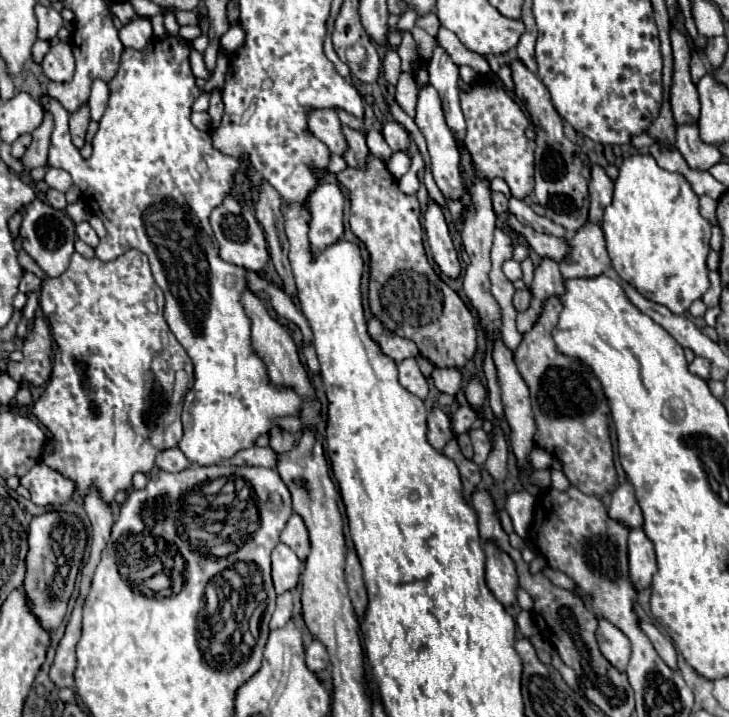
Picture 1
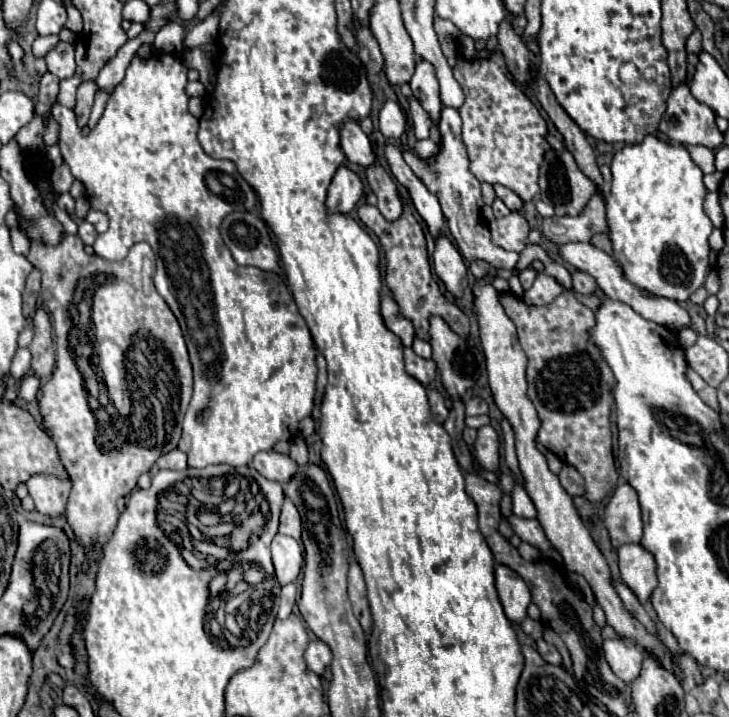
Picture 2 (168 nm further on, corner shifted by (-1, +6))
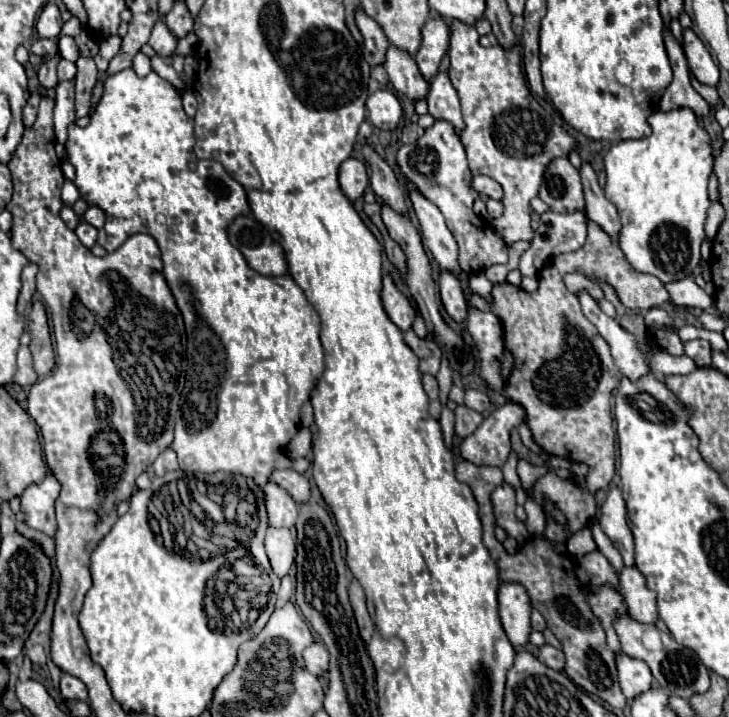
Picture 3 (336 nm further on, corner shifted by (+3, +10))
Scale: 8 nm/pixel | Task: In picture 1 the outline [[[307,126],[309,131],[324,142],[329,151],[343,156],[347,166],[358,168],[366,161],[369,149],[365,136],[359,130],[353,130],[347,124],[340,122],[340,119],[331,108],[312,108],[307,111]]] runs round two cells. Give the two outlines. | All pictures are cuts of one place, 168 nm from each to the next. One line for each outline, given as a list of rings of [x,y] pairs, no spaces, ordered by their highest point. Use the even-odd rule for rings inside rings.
[[[312,108],[307,111],[309,131],[324,142],[329,151],[343,156],[347,144],[342,135],[341,122],[331,108]]]
[[[341,123],[342,135],[347,144],[346,151],[343,152],[343,159],[347,166],[358,168],[366,161],[369,149],[365,136],[359,130],[353,130],[347,124]]]

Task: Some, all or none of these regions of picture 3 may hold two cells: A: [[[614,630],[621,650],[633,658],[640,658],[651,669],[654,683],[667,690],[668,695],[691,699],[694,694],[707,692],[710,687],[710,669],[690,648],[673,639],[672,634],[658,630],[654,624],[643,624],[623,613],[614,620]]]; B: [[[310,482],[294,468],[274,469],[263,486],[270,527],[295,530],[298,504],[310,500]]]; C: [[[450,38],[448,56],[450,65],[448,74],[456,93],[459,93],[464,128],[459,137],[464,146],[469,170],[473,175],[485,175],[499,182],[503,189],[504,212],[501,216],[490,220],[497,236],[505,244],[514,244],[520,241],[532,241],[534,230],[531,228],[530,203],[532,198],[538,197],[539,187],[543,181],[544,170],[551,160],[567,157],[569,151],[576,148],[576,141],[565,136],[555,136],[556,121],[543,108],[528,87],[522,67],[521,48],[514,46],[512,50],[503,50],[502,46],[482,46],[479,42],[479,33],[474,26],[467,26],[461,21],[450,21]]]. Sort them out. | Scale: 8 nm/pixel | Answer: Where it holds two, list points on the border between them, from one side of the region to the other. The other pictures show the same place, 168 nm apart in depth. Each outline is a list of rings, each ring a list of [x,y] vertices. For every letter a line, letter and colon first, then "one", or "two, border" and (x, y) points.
A: one
B: two, border (269, 481), (282, 487), (297, 505)
C: one

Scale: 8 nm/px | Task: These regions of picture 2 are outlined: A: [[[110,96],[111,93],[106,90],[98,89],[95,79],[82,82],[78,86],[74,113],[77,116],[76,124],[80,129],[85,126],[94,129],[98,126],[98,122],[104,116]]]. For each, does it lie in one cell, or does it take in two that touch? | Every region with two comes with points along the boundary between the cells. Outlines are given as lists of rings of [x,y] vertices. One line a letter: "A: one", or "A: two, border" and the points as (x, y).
A: two, border (98, 89), (93, 96), (87, 121), (88, 125)

